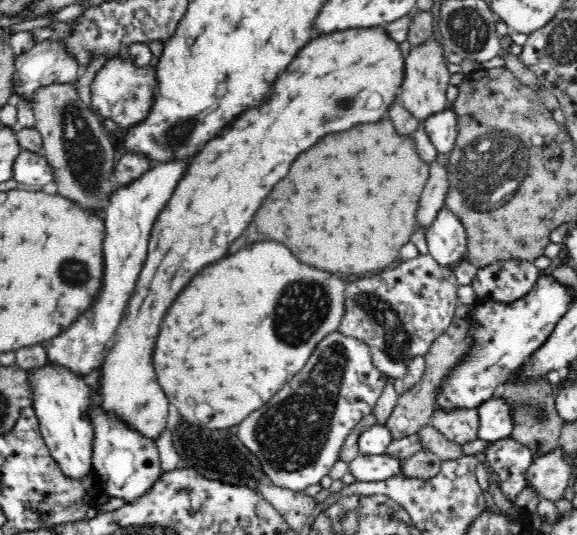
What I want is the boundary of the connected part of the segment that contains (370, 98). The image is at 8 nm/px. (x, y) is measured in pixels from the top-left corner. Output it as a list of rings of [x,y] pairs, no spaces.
[[[383,26],[355,28],[312,39],[309,45],[305,45],[297,53],[287,71],[279,73],[273,85],[275,89],[273,93],[269,93],[263,105],[241,113],[231,125],[227,125],[227,129],[223,129],[219,137],[209,141],[201,149],[201,153],[193,157],[171,201],[157,217],[148,245],[149,255],[137,279],[135,295],[130,297],[127,313],[115,329],[110,350],[100,369],[102,408],[134,425],[141,435],[154,440],[167,427],[167,397],[157,383],[151,363],[159,325],[167,313],[167,307],[177,299],[177,295],[197,271],[201,271],[209,263],[215,263],[217,259],[221,259],[221,255],[227,253],[229,243],[247,229],[247,223],[251,223],[253,215],[257,213],[273,185],[287,175],[291,163],[297,159],[299,153],[313,147],[327,133],[337,133],[351,129],[357,123],[375,123],[383,119],[393,101],[398,98],[405,74],[404,61],[398,44],[383,31]]]

